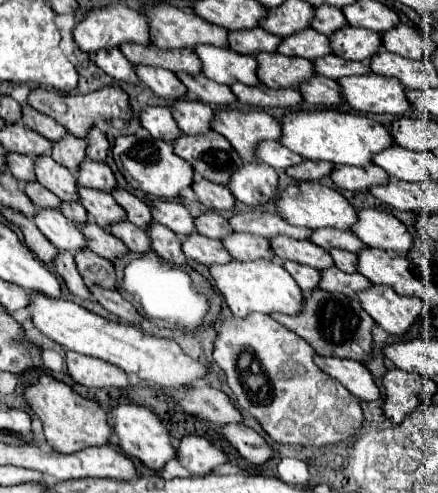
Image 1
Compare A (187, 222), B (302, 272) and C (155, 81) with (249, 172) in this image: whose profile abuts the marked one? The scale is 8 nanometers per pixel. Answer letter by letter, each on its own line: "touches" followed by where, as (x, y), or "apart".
A: apart
B: apart
C: apart

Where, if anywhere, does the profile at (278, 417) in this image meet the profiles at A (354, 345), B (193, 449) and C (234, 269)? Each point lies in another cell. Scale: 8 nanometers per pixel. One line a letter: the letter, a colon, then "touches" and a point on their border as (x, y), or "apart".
A: touches (295, 333)
B: apart
C: touches (252, 313)

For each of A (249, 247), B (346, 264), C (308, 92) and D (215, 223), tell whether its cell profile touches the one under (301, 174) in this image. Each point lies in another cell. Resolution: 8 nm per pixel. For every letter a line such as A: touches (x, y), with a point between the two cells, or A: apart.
A: apart
B: apart
C: apart
D: apart

